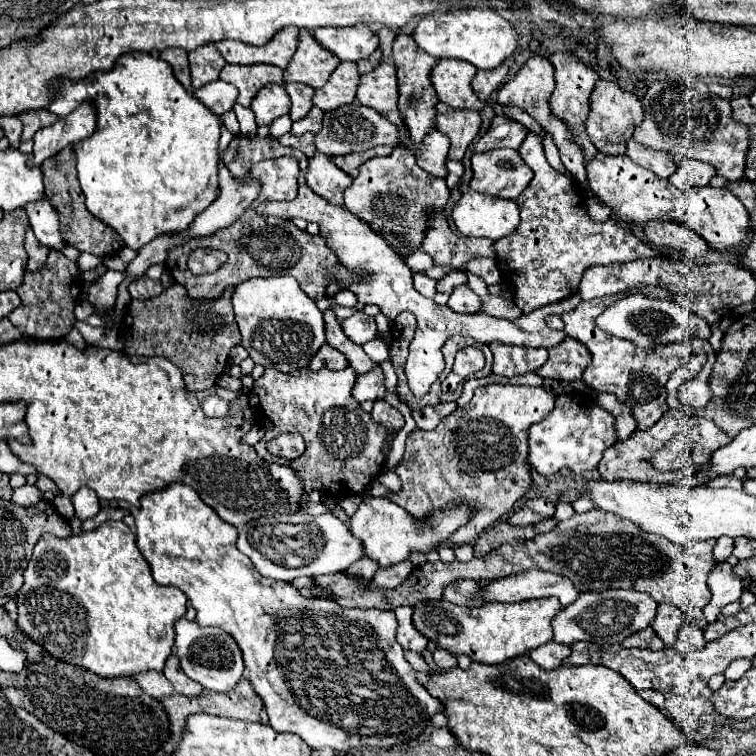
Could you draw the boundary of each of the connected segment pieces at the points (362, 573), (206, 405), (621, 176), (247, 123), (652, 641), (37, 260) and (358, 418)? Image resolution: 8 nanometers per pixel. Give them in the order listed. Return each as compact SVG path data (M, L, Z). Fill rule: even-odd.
M359 559L355 565L351 565L345 573L347 575L357 575L361 579L371 579L377 571L377 565L373 565L371 559Z
M215 393L209 395L209 397L205 397L205 401L201 403L201 407L203 407L203 413L207 417L225 417L229 413L229 403L223 401L221 397L217 397Z
M597 153L589 163L585 163L587 183L591 193L611 209L611 215L623 223L645 225L649 221L677 221L699 233L711 249L733 251L739 249L747 239L749 213L745 205L727 189L715 189L711 185L695 187L689 191L679 191L667 179L659 179L653 171L637 167L627 155L607 155Z
M235 105L233 111L237 113L237 119L239 119L239 125L241 125L241 133L245 135L255 135L257 133L257 123L255 123L255 115L251 109L245 109L241 105Z
M651 627L641 629L641 631L633 633L633 635L629 635L621 645L623 645L623 647L649 647L649 649L653 649L653 651L665 647L663 641L657 637L657 633L655 633Z
M29 229L27 235L25 235L25 249L27 249L27 255L29 255L29 263L27 263L27 269L29 271L37 271L45 265L45 259L49 255L49 249L41 243L37 243L33 231Z
M347 367L343 371L311 371L311 369L297 369L293 373L279 373L277 369L265 369L265 373L255 381L253 389L249 391L249 407L253 411L253 417L259 425L265 427L265 437L255 445L255 451L259 457L271 463L289 463L293 469L299 471L305 483L305 493L319 489L327 495L361 495L365 493L365 487L381 473L385 465L385 457L381 453L381 445L385 441L385 429L381 425L375 425L371 421L371 415L367 415L361 405L353 399L351 391L355 387L357 373L353 367ZM297 431L305 439L305 453L293 461L269 455L265 443L279 433Z

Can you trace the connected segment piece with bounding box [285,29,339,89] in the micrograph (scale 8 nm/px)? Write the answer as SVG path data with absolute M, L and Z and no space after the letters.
M301 29L297 51L285 69L285 83L303 83L321 89L337 65L339 59L323 49L307 29Z

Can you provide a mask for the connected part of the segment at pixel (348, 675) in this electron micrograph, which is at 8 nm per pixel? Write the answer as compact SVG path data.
M183 483L149 493L141 499L139 507L129 509L137 523L137 547L149 561L153 579L159 585L179 587L195 607L195 621L201 627L221 627L237 641L247 677L263 699L269 725L275 731L297 733L313 749L391 749L415 741L429 727L427 715L433 717L443 711L441 701L429 695L417 681L413 667L405 661L403 649L395 641L397 619L393 611L341 607L333 601L305 597L291 583L261 577L251 559L237 551L237 529L217 519L217 513L201 503L197 493Z

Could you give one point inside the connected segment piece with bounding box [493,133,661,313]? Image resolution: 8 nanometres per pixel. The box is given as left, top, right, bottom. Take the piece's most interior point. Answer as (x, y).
(555, 242)

